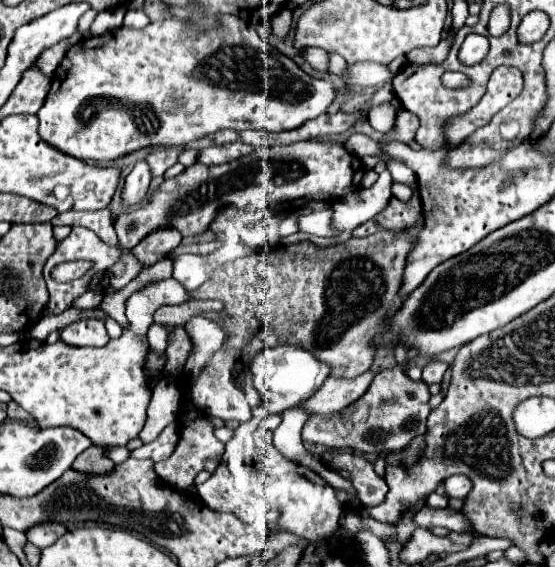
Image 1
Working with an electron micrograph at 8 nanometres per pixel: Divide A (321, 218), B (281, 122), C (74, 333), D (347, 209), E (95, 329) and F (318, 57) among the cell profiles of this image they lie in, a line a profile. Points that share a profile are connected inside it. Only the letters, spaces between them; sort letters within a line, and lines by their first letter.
A
B
C E
D
F

